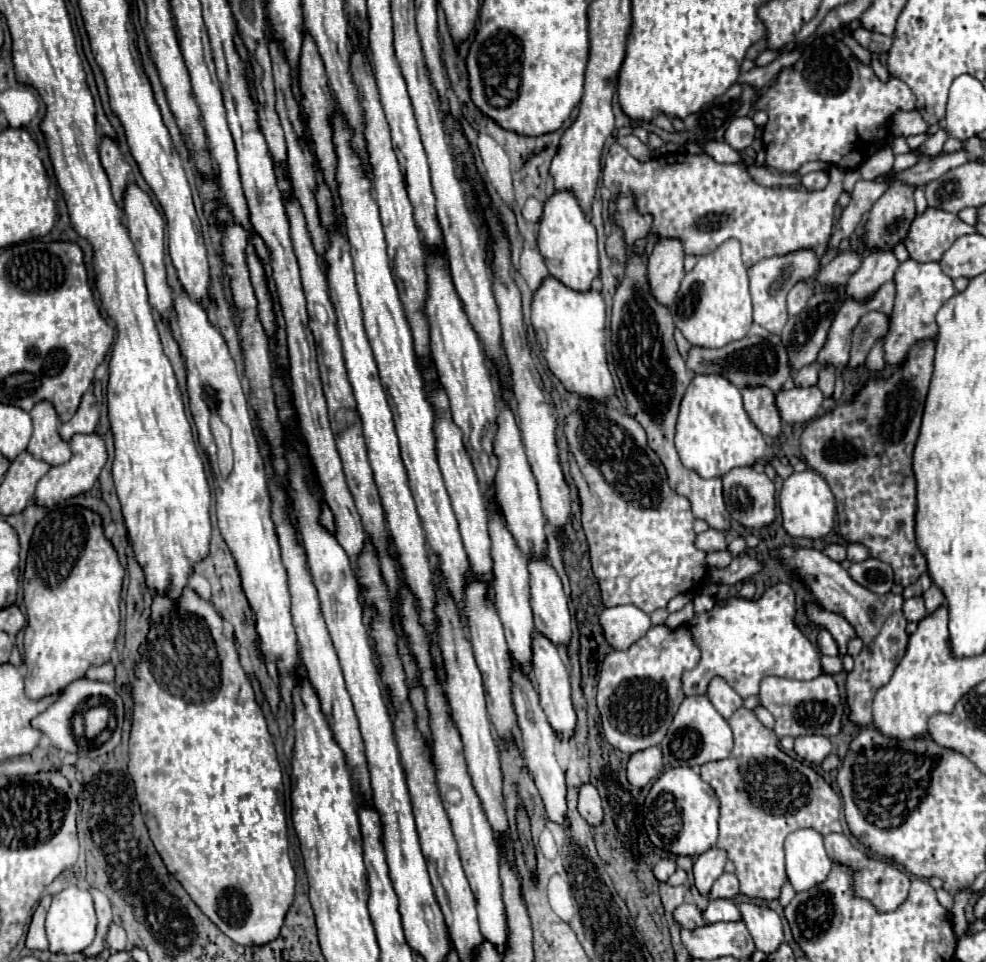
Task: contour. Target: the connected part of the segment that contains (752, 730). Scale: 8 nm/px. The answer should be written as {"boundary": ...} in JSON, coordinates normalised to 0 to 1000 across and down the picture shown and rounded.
{"boundary":[[[745,738],[737,751],[745,765],[741,784],[735,790],[713,794],[709,802],[713,813],[725,821],[731,836],[729,873],[725,879],[735,884],[737,894],[745,898],[752,929],[786,936],[798,915],[794,896],[796,869],[810,861],[827,861],[835,869],[853,865],[853,830],[823,796],[798,786],[790,778],[784,759],[776,757],[762,738]]]}

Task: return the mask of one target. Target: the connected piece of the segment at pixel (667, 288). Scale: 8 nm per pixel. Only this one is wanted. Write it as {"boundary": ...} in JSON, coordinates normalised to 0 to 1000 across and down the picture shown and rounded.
{"boundary":[[[683,247],[670,249],[658,266],[658,274],[656,274],[658,301],[662,301],[662,308],[672,318],[678,318],[683,314],[691,289],[695,287],[693,268],[695,268],[693,254]]]}

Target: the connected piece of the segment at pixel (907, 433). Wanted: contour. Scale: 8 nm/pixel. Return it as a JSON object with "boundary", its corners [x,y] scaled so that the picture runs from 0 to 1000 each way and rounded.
{"boundary":[[[938,353],[926,360],[920,374],[902,395],[881,395],[865,418],[847,422],[843,428],[823,437],[812,451],[812,470],[818,482],[829,489],[843,505],[849,518],[851,553],[859,563],[871,563],[881,572],[883,580],[900,584],[908,595],[908,605],[922,609],[940,593],[940,584],[928,563],[928,495],[924,486],[926,466],[932,453],[938,414],[946,389],[948,358]]]}

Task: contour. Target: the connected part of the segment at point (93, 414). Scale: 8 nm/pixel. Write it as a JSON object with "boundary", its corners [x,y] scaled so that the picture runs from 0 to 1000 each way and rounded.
{"boundary":[[[86,407],[76,432],[60,443],[60,453],[66,459],[70,459],[74,451],[92,451],[96,449],[98,439],[100,439],[100,424],[96,420],[96,412],[94,407]]]}

